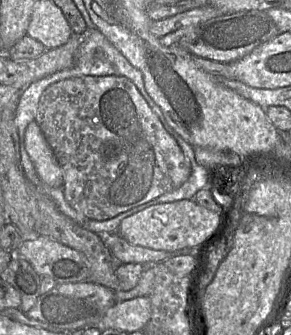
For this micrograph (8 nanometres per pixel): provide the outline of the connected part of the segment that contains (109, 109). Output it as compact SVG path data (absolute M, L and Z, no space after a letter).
M80 76L53 83L39 99L35 120L62 169L65 200L89 220L111 219L171 192L191 174L190 162L176 140L164 129L136 85L126 77Z

